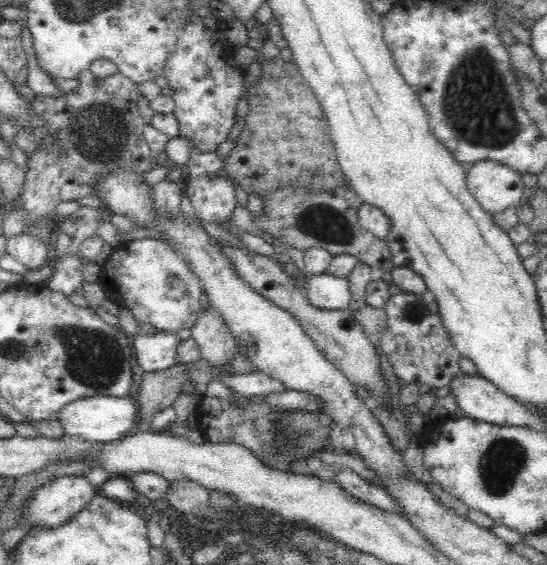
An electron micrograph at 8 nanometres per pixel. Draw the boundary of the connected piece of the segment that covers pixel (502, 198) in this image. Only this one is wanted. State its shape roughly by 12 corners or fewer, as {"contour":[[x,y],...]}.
{"contour":[[495,160],[467,166],[466,184],[491,215],[524,196],[522,175]]}

